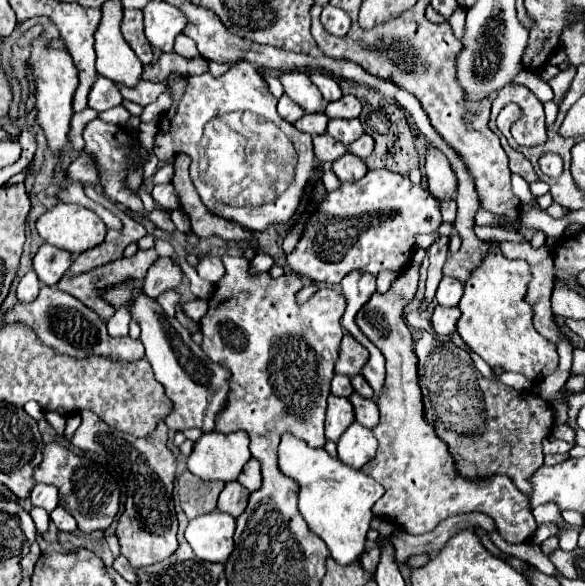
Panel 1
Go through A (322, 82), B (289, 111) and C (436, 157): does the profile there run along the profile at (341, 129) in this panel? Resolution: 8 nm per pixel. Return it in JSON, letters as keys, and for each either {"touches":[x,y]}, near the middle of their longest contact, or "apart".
{"A":"apart","B":"apart","C":"apart"}

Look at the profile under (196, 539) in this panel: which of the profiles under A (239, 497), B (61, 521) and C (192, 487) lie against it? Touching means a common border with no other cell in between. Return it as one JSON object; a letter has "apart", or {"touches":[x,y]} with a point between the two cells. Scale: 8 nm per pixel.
{"A":{"touches":[226,513]},"B":"apart","C":{"touches":[203,514]}}

